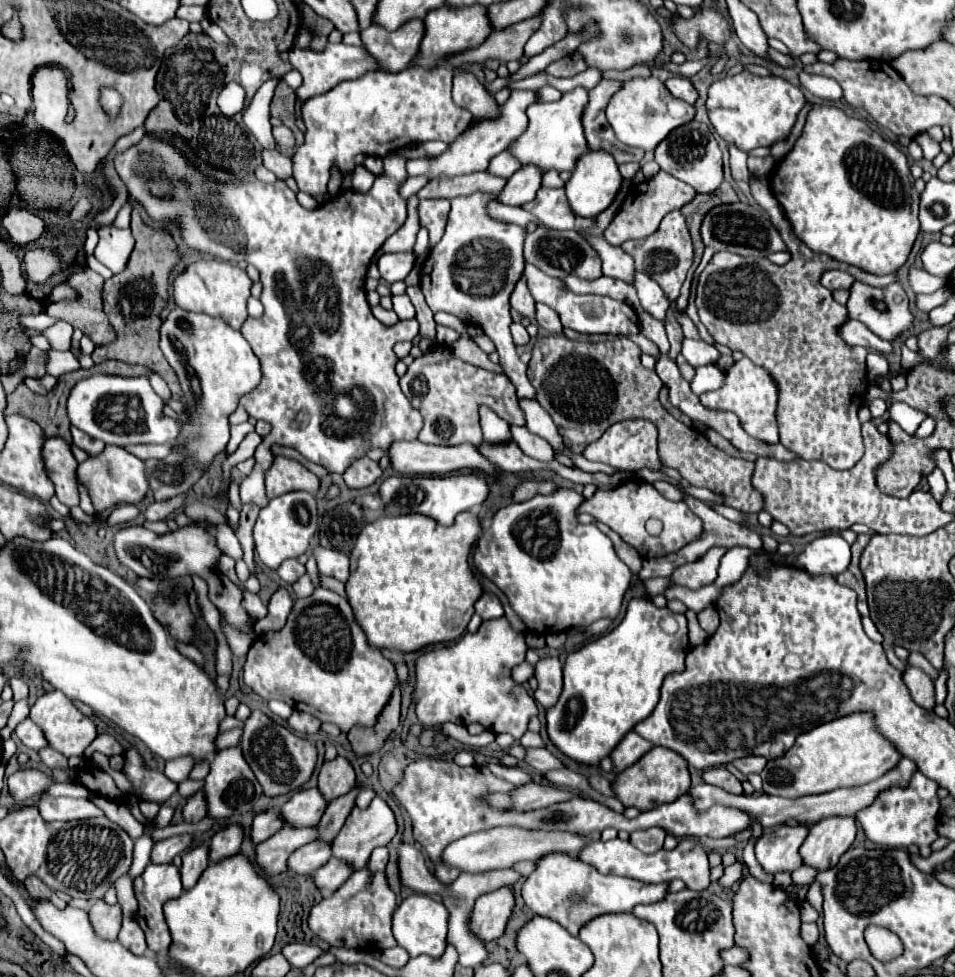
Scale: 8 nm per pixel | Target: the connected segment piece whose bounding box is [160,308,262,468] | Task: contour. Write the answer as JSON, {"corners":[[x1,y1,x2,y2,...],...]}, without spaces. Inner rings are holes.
{"corners":[[174,308,162,322,160,348,178,374,192,416,192,420,182,422,182,434,178,438,180,454,194,452,208,468,212,458,222,452,230,440,228,416,236,410,238,396,254,390,262,378,260,360,244,336,222,318,194,314,182,308]]}

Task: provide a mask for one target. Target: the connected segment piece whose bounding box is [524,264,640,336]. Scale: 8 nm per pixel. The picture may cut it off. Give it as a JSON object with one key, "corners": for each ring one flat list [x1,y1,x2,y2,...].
{"corners":[[532,264,524,266,524,278,526,278,532,298,536,302,542,302,554,308,564,328,572,328,582,334,616,334,616,336,632,336,640,332,638,314,626,302,614,300,610,296,598,296,598,294,574,294,558,278,546,276,542,270,538,270]]}

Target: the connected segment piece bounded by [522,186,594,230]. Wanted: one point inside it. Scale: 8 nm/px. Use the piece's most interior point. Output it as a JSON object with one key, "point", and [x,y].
{"point":[550,205]}

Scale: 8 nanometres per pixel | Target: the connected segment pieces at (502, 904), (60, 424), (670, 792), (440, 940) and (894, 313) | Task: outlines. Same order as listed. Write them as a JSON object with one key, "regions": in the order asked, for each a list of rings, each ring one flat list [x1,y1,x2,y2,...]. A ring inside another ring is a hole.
{"regions":[[[502,886,488,894,482,894,474,904,474,930,484,942,496,940,504,934,506,924,514,912,514,892,512,886]],[[78,368,74,372,62,374,58,378,58,384,54,386,54,390,50,390,45,395,33,393,24,382,8,396,8,408,6,414,22,414,28,416,36,422,40,422,40,426,44,428,46,436,64,436,70,442,70,426,68,426,68,418,66,418,66,398,70,388,82,380,88,378,94,372,92,368]],[[654,748,636,764,628,766,622,774,616,776,614,784,616,796,624,806,634,806,638,810,650,810,650,806,660,806,666,802,674,802,682,794,688,794,690,780,688,780,688,762,678,752,668,748]],[[412,894,406,900,402,900,402,904,396,908,392,916,392,930,394,930,394,938,398,946,408,950,412,958,420,954,438,958,444,954,444,948,446,948,446,932,448,932,446,930,446,906,442,906,442,902,432,900,426,894]],[[854,282,850,288,850,300,846,306,848,306,850,318,864,322,878,338,886,342,894,342,904,332,912,332,914,328,914,316,908,310,908,296,904,290,896,290,896,284,890,284,886,288,874,288,864,282]]]}

